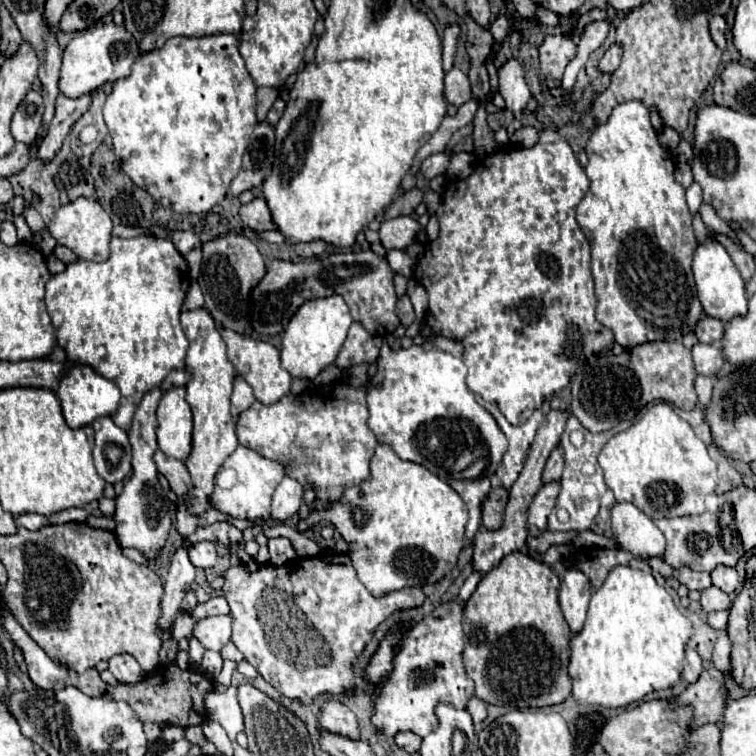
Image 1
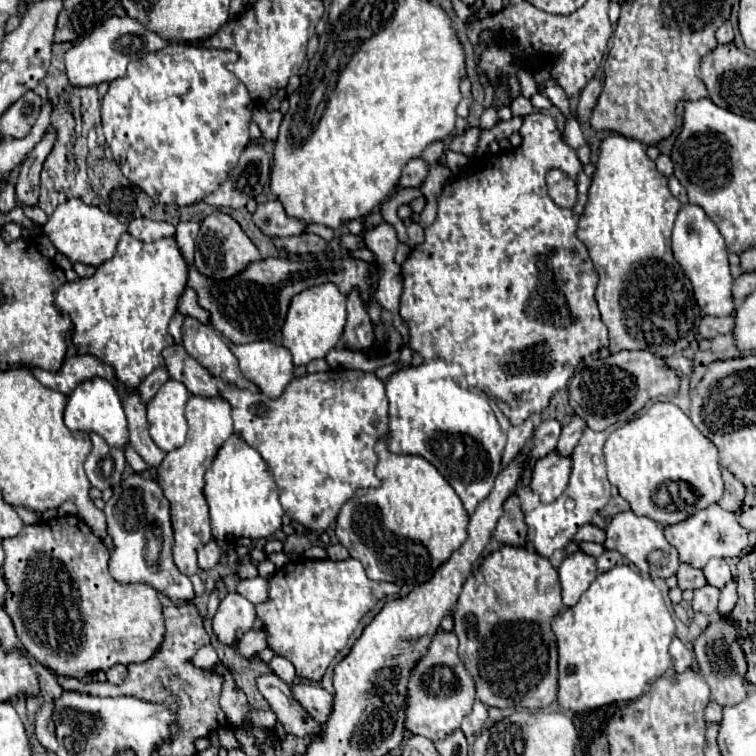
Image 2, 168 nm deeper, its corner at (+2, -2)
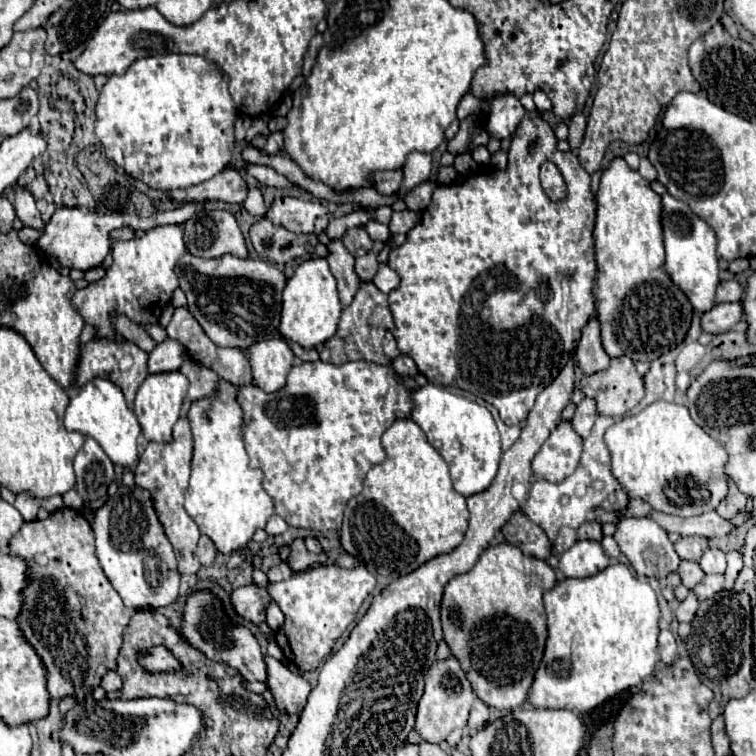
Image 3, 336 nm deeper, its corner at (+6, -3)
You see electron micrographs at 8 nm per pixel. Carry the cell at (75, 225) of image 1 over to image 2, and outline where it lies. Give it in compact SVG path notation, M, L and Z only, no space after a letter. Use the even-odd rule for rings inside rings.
M69 198L67 202L63 202L55 208L55 212L49 216L47 224L43 224L39 231L33 232L23 228L22 236L45 234L53 242L53 246L59 252L63 252L71 262L83 262L83 264L99 266L113 256L117 240L121 238L123 232L125 232L125 224L121 224L115 216L111 216L111 212L104 212L97 206L89 206L77 198Z

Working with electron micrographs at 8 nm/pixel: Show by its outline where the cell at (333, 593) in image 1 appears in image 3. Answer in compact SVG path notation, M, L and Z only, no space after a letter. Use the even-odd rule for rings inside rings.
M321 565L309 573L299 573L275 585L269 585L271 597L285 613L283 633L275 633L285 659L301 667L303 671L313 671L331 653L335 641L343 635L347 625L355 619L357 609L363 599L373 591L375 577L363 567L343 569L339 565Z

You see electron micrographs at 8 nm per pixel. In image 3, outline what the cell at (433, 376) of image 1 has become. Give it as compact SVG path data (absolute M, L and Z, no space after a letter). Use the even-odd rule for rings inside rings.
M427 383L425 387L413 391L413 401L415 409L411 413L411 419L425 431L427 441L449 465L453 487L465 497L487 489L499 469L499 459L503 453L497 425L487 407L433 383Z

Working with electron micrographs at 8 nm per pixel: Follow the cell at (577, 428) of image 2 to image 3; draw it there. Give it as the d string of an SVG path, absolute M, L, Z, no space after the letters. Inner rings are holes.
M583 397L583 401L577 405L577 411L573 415L573 429L585 439L587 433L591 433L591 427L597 419L597 405L591 401L591 397Z

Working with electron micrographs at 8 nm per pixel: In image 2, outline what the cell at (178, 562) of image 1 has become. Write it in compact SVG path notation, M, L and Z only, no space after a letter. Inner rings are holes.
M191 396L187 400L185 418L189 422L189 434L187 442L167 452L163 464L157 468L159 474L159 486L163 488L165 498L171 502L171 524L175 532L175 544L173 544L173 560L179 572L191 576L199 570L197 566L197 548L205 544L205 538L211 536L211 520L209 520L209 508L207 500L203 496L205 488L205 472L211 468L219 448L231 438L233 424L231 424L231 404L223 400L223 396Z

